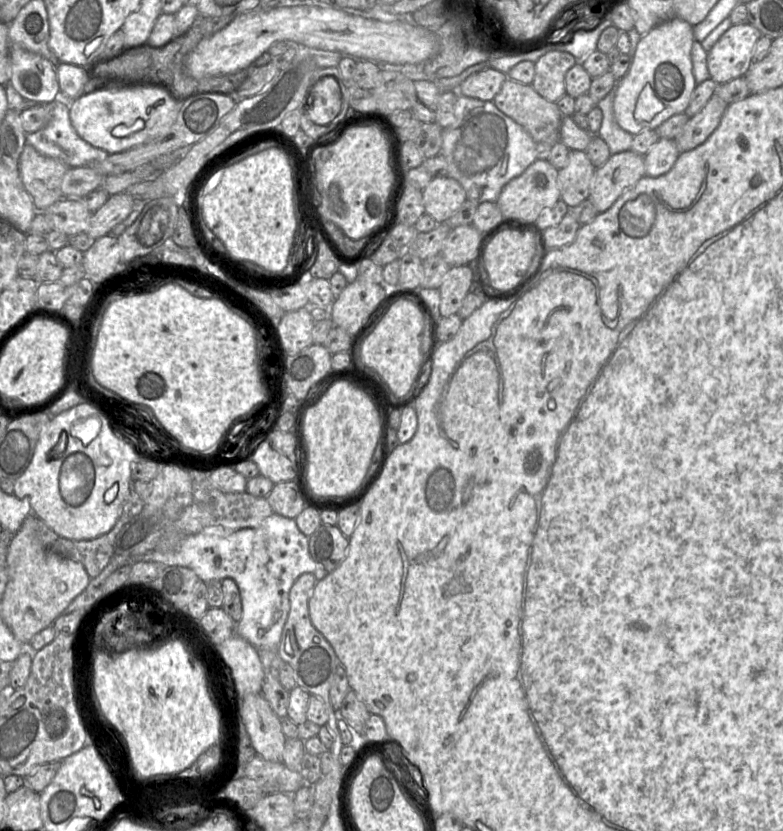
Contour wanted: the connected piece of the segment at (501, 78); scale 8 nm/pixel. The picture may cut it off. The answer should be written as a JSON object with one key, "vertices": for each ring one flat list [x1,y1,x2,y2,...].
{"vertices":[[494,69,481,71,462,82,459,93,482,101,493,101,506,79,506,74]]}

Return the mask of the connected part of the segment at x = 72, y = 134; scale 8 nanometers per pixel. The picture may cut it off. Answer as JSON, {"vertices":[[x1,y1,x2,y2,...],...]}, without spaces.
{"vertices":[[53,101,49,104,40,104,40,105,48,106,49,111,51,113,51,119,44,128,36,132,26,134,26,143,33,146,40,154,60,160,68,167,87,166,94,162,102,161,109,155,107,151,92,146,78,135,78,133,74,129,70,121,70,116,69,116,70,106,68,101]]}

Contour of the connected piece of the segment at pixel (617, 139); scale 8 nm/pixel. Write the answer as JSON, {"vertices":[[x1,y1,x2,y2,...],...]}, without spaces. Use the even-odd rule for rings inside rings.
{"vertices":[[616,86,597,103,603,113,602,124,597,135,607,143,612,155,632,150,634,137,634,135,622,129,616,121,614,115,615,93]]}

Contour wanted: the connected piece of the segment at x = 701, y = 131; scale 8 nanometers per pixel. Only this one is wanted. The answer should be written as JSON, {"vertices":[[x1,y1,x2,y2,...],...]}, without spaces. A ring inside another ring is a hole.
{"vertices":[[714,94,697,114,691,116,682,132,674,139,679,153,703,144,719,126,727,106,726,102]]}

